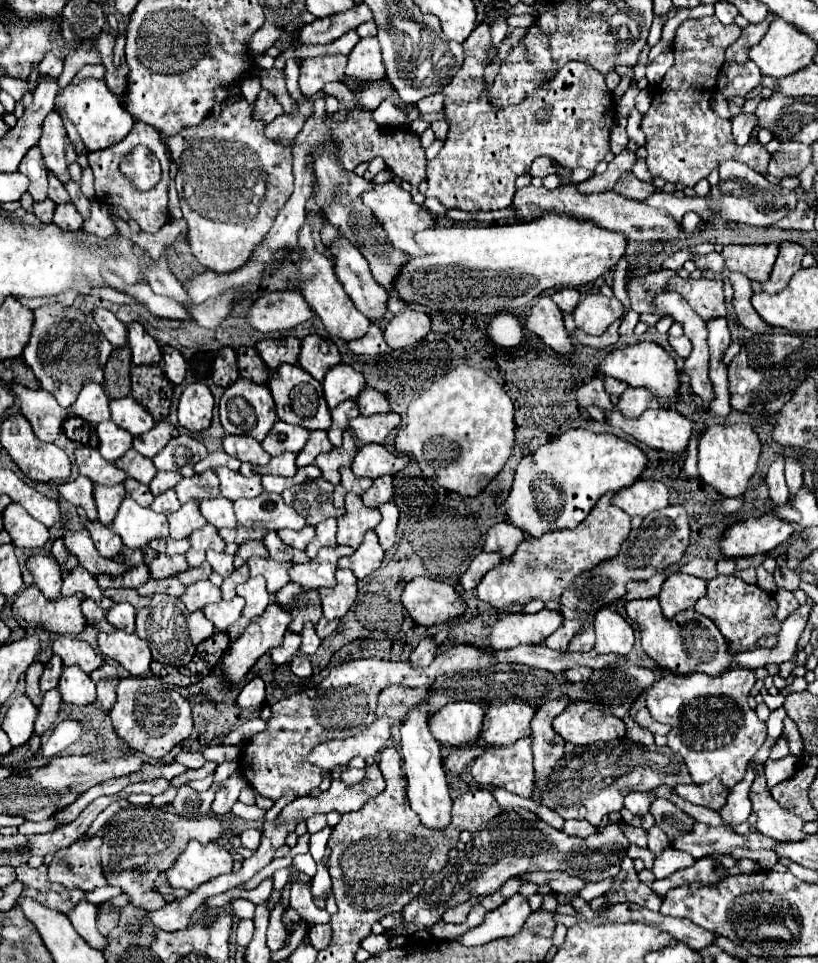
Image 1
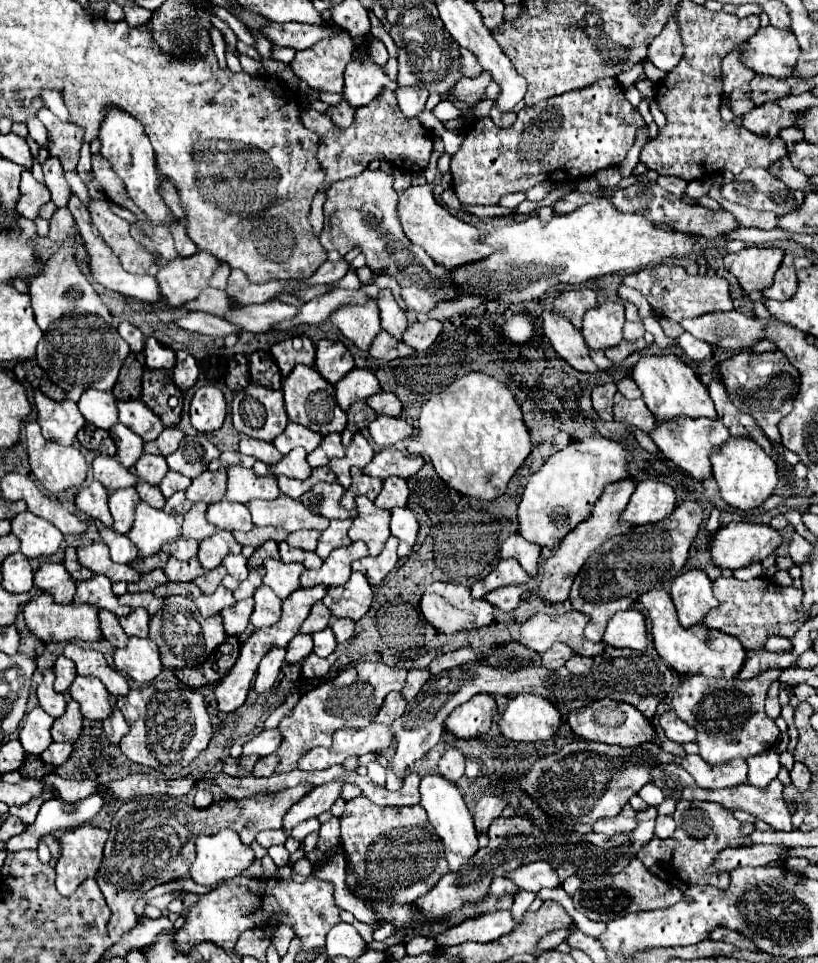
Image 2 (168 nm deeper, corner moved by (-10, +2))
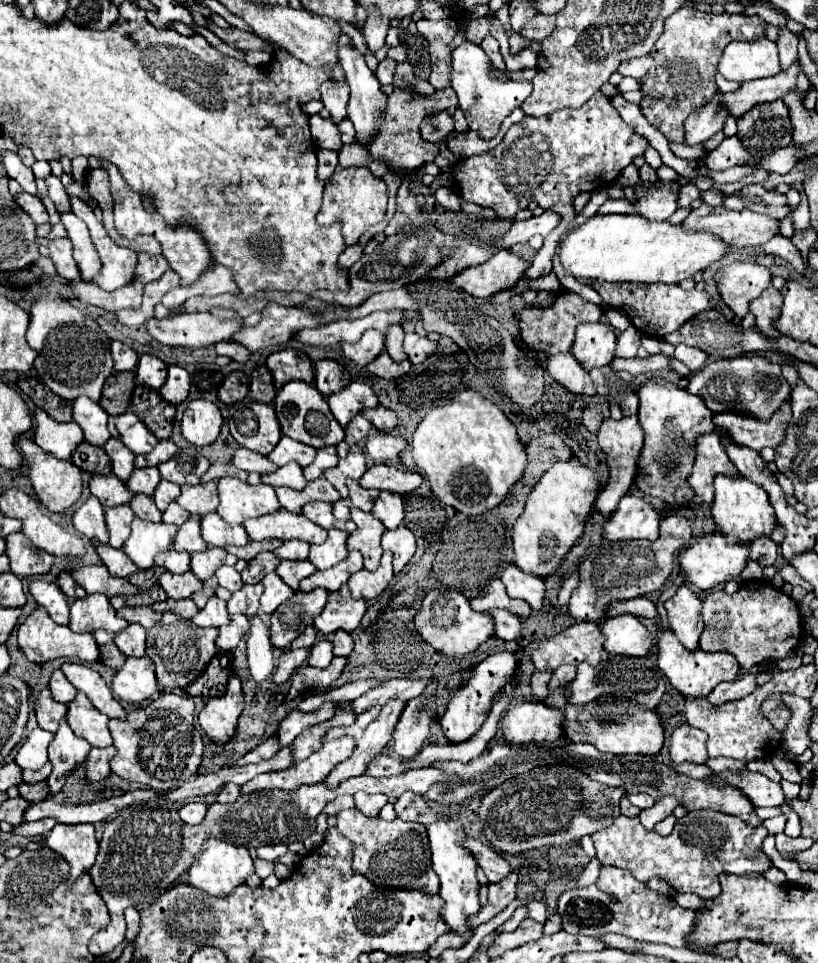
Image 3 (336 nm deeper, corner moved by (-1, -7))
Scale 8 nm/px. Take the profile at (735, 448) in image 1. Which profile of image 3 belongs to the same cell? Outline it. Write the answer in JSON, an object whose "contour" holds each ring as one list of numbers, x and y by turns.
{"contour":[[718,475,714,479,712,519,720,527,720,531,728,537,728,543,750,543,760,535,770,535,776,523,766,491,742,475,738,477]]}

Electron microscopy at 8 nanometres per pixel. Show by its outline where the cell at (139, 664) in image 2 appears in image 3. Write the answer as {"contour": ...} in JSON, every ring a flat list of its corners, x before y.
{"contour":[[128,657,120,671,114,673,112,691,128,703,140,703,158,691,154,663,148,657]]}

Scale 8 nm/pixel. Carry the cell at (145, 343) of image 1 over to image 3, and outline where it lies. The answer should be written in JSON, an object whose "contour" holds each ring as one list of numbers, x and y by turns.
{"contour":[[144,353,136,369,136,379,140,385,146,385,150,389,160,389,166,381,166,363,154,355]]}

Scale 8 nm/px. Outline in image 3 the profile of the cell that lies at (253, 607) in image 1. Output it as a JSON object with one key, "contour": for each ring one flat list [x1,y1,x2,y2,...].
{"contour":[[258,613,250,617,250,635,246,641,246,653,252,679,256,683,270,679,274,673,274,655,268,637,268,625]]}

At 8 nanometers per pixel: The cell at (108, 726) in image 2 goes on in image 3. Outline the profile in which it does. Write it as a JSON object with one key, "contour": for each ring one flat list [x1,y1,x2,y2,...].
{"contour":[[92,747,86,759,86,777,90,781,98,781,110,773,110,759,116,755,116,747,98,749]]}

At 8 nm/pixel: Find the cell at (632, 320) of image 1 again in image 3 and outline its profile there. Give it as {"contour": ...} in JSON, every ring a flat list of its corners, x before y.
{"contour":[[628,327,618,335,618,345,616,345,616,357,636,357,636,351,640,347,640,331,636,327]]}

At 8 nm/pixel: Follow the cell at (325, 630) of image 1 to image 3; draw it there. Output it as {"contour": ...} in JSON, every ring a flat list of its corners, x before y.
{"contour":[[336,631,332,635,332,645,334,645,334,655,342,655,342,657,348,657,352,647,354,647,352,637,346,631]]}

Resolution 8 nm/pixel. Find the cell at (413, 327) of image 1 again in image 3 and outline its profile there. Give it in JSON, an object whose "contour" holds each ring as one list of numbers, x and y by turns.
{"contour":[[406,333,404,351,412,363,422,363,428,355,436,351,436,343,428,337,420,337,418,333]]}

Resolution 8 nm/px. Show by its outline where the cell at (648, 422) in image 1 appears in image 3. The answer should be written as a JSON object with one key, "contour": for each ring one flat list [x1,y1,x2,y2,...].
{"contour":[[714,431,714,433,708,433,708,435,700,435,696,437,696,459,694,459,694,465,692,465,692,473,688,475,688,485,694,489,694,493,698,495,700,501,704,503,712,503,714,499,714,487,712,487,712,481,714,477,722,473,722,475,736,475,736,467,732,465,732,461,728,459,726,451,722,449,720,445,720,435]]}

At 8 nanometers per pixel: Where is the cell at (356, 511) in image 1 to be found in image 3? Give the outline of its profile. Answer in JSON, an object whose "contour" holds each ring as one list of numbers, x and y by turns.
{"contour":[[352,509,352,521,356,523,356,531,348,537,348,551,360,551,364,557,364,567,368,571,374,571,380,563,380,537,386,527,376,517,360,509]]}

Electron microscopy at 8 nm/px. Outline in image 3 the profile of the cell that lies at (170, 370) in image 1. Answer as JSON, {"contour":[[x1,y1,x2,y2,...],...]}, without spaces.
{"contour":[[170,365,168,367,168,379,160,387,160,395,172,405,180,405,188,397,188,393,190,393,190,375,188,375,188,371,184,371,178,365]]}

